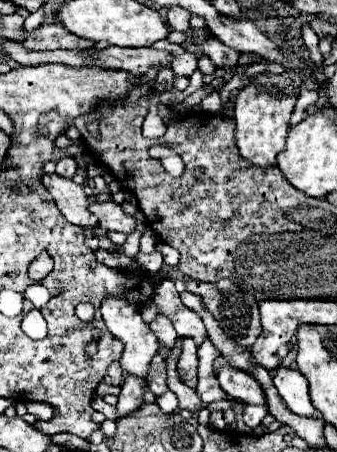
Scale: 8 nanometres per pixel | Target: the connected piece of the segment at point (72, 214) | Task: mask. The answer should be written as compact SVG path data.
M42 174L42 184L52 194L58 210L70 224L78 224L84 228L98 226L98 220L88 212L88 198L84 188L72 178L62 178L58 174Z

